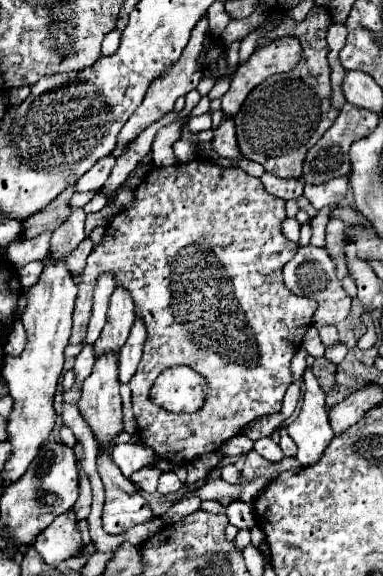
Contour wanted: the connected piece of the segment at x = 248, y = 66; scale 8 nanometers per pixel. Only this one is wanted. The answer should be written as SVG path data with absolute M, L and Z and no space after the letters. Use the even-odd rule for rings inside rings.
M288 35L282 37L282 39L272 39L270 43L266 43L266 45L262 45L262 47L256 47L254 53L250 55L250 59L244 61L244 63L240 63L240 65L236 67L236 73L234 73L234 77L232 77L232 85L230 85L230 89L226 91L226 95L222 97L222 111L224 111L224 115L228 115L228 117L236 115L238 109L240 109L240 105L244 103L246 95L250 93L250 89L254 89L258 83L262 83L266 77L270 77L270 75L274 75L274 73L292 71L292 69L296 67L296 63L300 61L300 57L302 57L302 47L300 47L298 39L288 37Z

